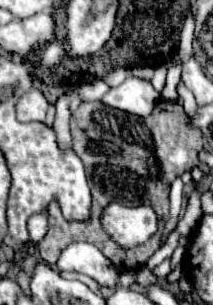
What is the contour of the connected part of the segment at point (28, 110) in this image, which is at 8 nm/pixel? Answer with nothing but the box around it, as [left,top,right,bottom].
[17,88,49,122]

